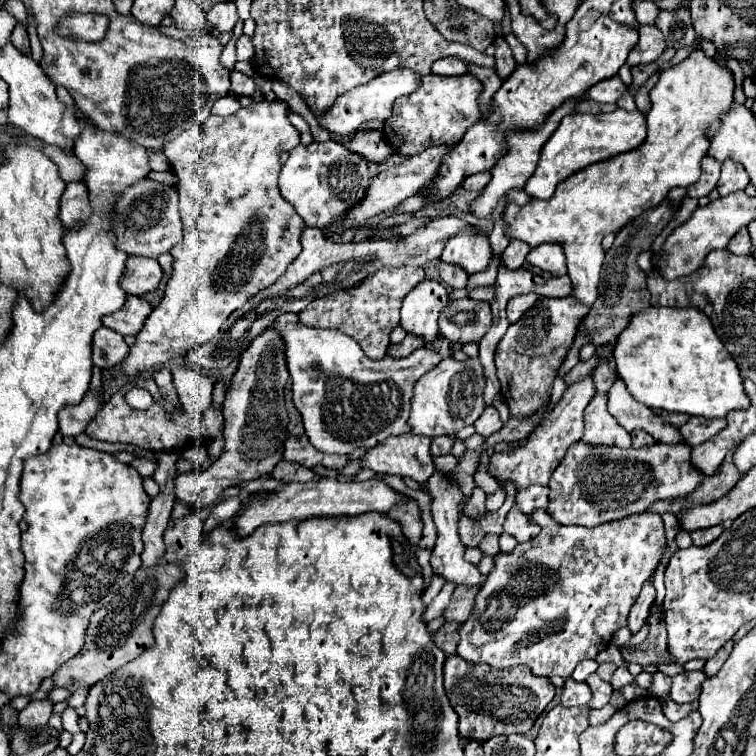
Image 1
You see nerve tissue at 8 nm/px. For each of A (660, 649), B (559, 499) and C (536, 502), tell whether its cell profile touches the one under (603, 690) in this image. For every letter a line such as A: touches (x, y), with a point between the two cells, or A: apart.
A: apart
B: apart
C: apart

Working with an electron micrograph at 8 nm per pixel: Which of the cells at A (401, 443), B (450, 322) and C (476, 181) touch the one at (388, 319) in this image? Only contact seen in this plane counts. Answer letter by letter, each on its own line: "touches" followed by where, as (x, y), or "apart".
A: apart
B: apart
C: apart

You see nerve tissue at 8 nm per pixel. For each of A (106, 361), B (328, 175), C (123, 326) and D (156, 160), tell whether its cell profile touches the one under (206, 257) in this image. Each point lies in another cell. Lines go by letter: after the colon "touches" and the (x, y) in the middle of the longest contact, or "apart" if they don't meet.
A: touches (120, 363)
B: touches (287, 200)
C: touches (144, 322)
D: touches (166, 158)

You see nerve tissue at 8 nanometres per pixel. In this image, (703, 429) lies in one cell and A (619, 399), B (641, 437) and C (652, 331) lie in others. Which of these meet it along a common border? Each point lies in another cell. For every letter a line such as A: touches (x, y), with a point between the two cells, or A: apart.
A: touches (680, 434)
B: apart
C: touches (707, 416)

